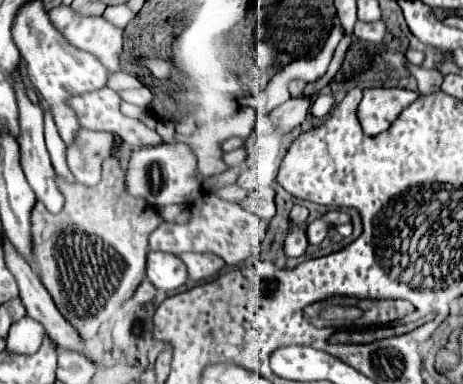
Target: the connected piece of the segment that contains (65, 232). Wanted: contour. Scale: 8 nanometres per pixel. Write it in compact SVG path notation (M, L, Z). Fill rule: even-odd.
M108 157L102 163L102 179L94 187L86 187L82 183L68 183L60 175L56 175L56 185L64 195L64 207L60 213L50 213L46 207L36 201L30 213L30 237L32 237L32 255L38 267L38 275L46 291L52 295L58 311L64 319L78 331L78 335L86 341L92 337L92 331L108 319L112 309L112 301L118 295L118 307L130 299L136 287L146 277L146 255L148 255L148 237L162 223L162 217L140 197L132 197L126 191L126 171L122 169L116 157Z

